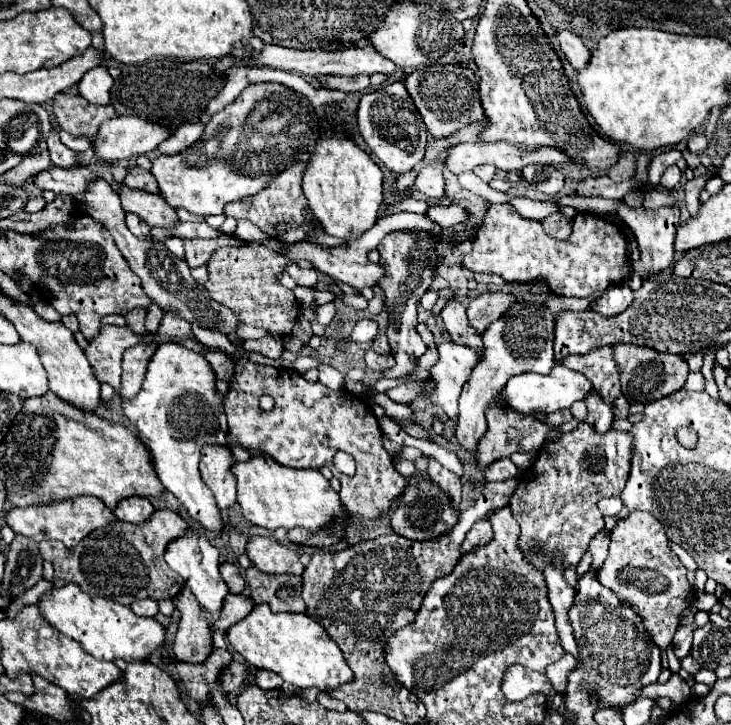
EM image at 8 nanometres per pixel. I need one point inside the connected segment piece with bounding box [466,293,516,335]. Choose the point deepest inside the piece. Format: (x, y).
(481, 312)

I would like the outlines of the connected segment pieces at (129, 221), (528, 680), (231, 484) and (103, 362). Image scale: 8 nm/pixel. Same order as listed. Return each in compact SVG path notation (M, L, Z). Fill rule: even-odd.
M126 213L126 225L128 225L128 229L130 229L136 237L140 237L140 239L150 239L150 227L148 227L140 217L136 217L136 215L132 215L132 213Z
M512 665L502 681L502 691L508 701L520 701L532 693L544 693L548 697L548 707L560 709L562 705L562 695L554 693L552 683L544 673L532 673L526 667Z
M206 445L200 457L202 481L212 489L216 505L224 511L236 503L236 479L230 471L230 465L236 463L228 447Z
M102 325L100 333L88 341L88 347L84 349L96 379L100 383L108 383L114 389L120 387L120 365L122 365L122 353L136 345L136 343L152 343L152 339L144 339L140 335L134 335L128 327L114 327L114 325Z

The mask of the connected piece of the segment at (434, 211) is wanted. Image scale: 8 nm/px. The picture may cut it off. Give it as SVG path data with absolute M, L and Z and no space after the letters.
M452 203L450 207L430 207L428 209L428 217L432 221L436 221L440 227L448 229L448 227L454 227L454 225L462 225L468 221L470 213L458 205L458 203Z

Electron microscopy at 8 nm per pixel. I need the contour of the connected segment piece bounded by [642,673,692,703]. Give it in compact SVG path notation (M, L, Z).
M674 673L668 683L664 683L664 685L652 683L652 685L648 685L648 689L644 687L642 691L644 691L642 695L646 695L646 697L658 697L658 699L668 697L668 699L672 699L672 703L684 703L692 697L690 687L686 685L686 681L678 673Z

